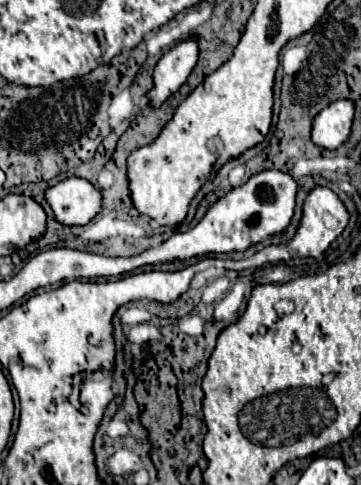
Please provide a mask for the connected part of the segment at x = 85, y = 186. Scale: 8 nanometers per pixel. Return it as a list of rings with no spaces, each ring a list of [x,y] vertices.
[[[72,176],[46,190],[56,220],[68,226],[86,226],[102,210],[102,192],[88,180]]]

